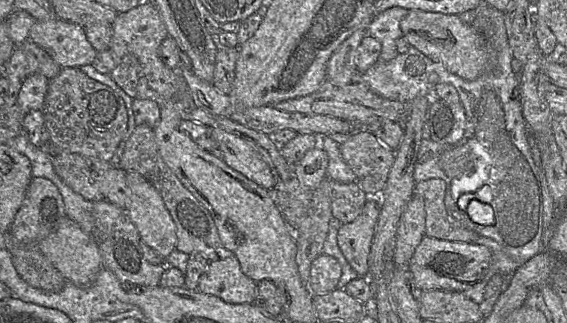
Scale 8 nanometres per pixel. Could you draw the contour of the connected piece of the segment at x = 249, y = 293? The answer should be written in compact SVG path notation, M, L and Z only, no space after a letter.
M236 257L209 261L201 275L198 290L216 296L230 304L251 304L257 292L257 283L246 276Z

